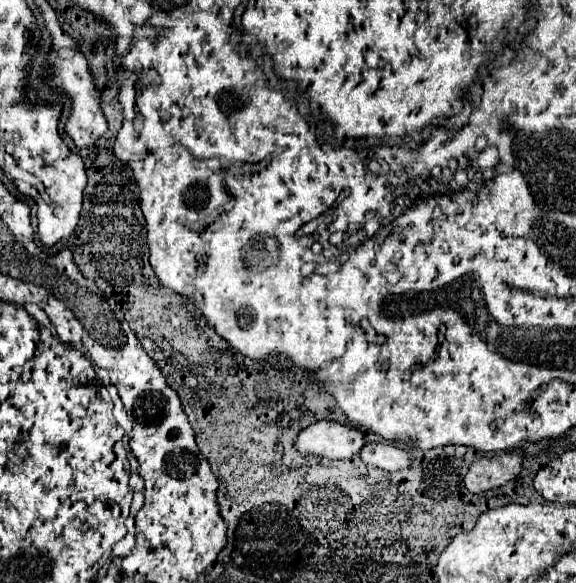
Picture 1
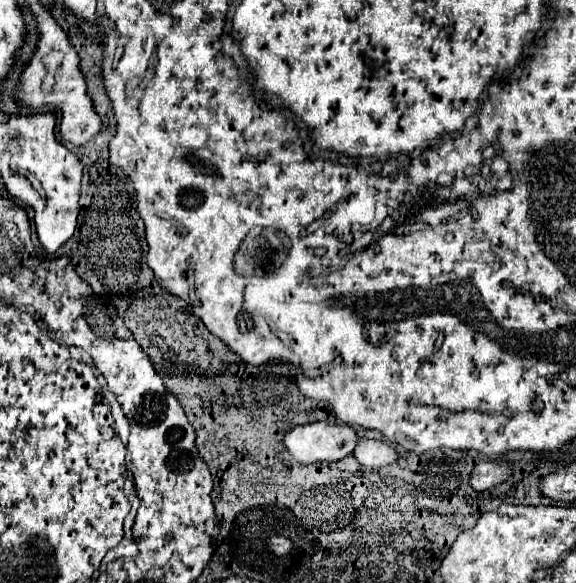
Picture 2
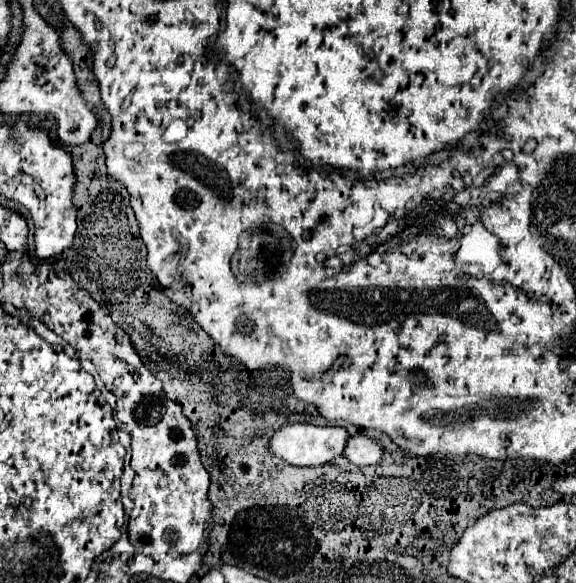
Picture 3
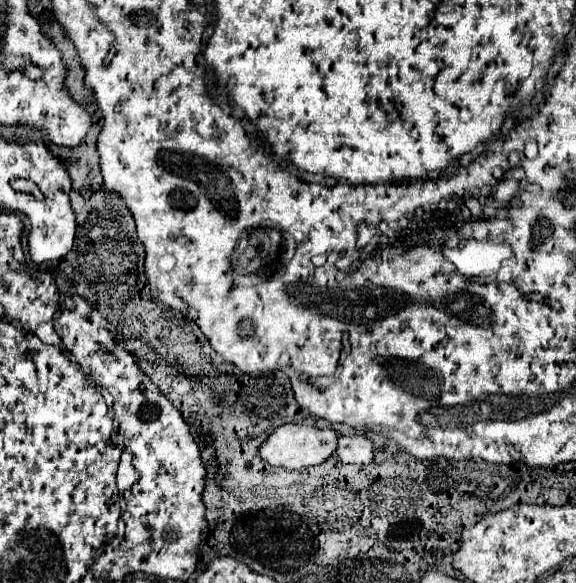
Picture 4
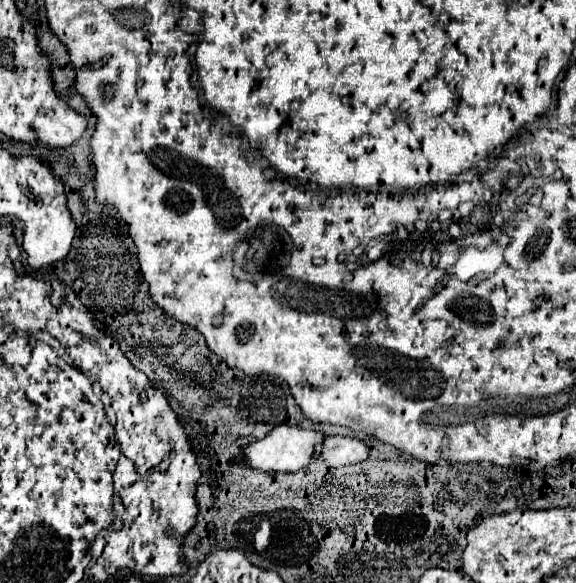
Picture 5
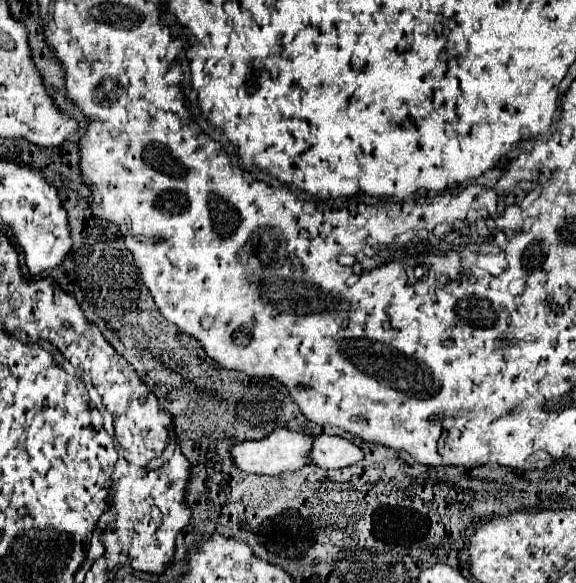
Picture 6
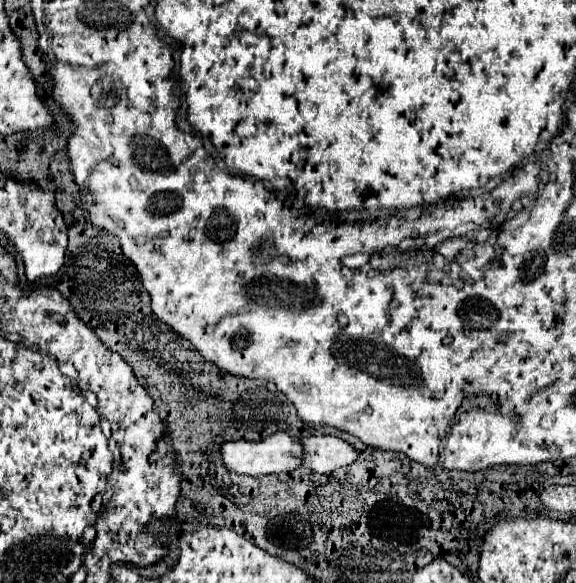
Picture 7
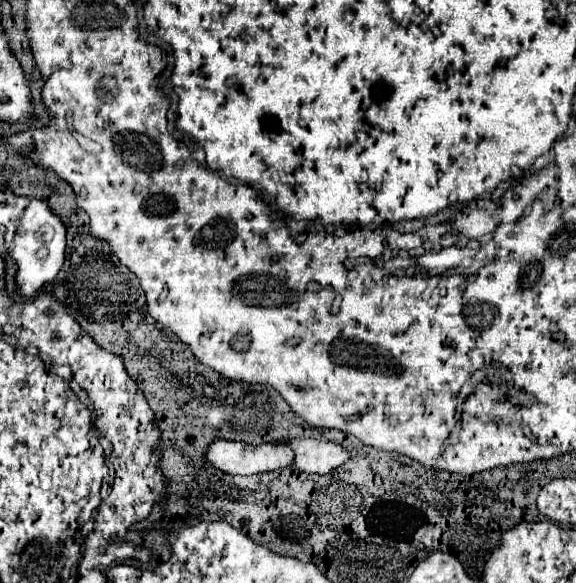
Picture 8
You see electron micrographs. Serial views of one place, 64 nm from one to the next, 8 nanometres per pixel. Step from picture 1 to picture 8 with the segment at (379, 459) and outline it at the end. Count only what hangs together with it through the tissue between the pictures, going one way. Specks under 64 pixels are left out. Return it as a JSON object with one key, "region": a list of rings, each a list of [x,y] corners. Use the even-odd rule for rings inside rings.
{"region":[[[294,438],[288,442],[294,450],[294,466],[306,474],[328,474],[350,460],[350,452],[336,440]]]}

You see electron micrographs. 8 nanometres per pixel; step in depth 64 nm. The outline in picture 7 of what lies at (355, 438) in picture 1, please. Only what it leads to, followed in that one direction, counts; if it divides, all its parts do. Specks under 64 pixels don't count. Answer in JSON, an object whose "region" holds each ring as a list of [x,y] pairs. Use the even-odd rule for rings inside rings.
{"region":[[[274,432],[272,436],[260,440],[260,442],[226,442],[222,444],[222,460],[228,470],[234,470],[238,474],[248,476],[264,476],[264,474],[280,474],[290,472],[302,464],[304,448],[300,448],[300,440],[292,438],[286,432]]]}

